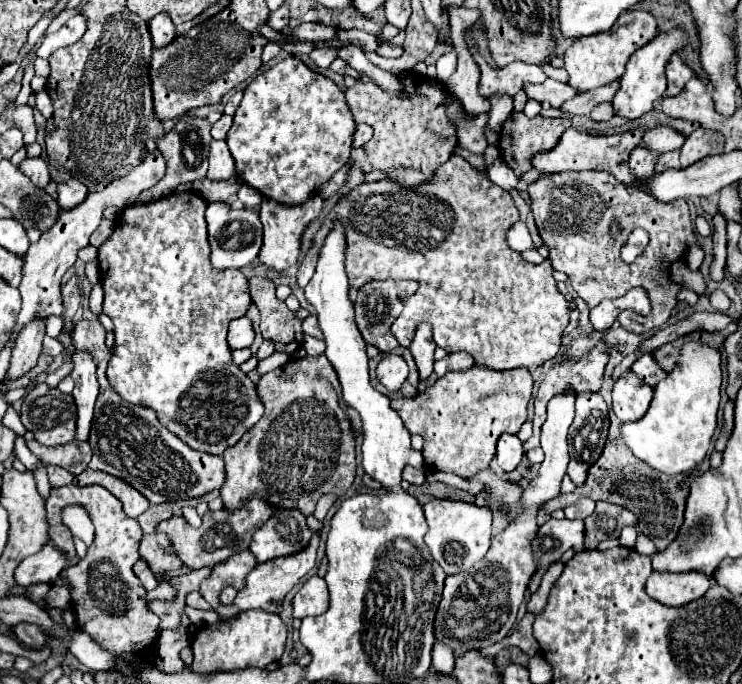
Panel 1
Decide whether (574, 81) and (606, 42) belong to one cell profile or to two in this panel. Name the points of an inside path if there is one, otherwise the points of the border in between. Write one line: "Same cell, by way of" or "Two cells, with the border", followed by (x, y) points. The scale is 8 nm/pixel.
Same cell, by way of (590, 63)

